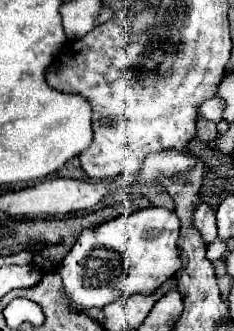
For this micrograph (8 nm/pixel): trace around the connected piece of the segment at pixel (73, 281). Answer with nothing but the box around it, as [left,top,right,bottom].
[60,206,182,310]

